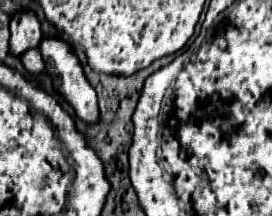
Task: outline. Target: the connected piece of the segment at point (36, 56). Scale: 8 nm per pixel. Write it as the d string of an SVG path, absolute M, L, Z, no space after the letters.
M38 48L26 50L26 52L20 56L20 60L22 60L22 64L24 64L24 68L26 68L28 72L42 72L42 70L44 70L42 54L40 54Z

